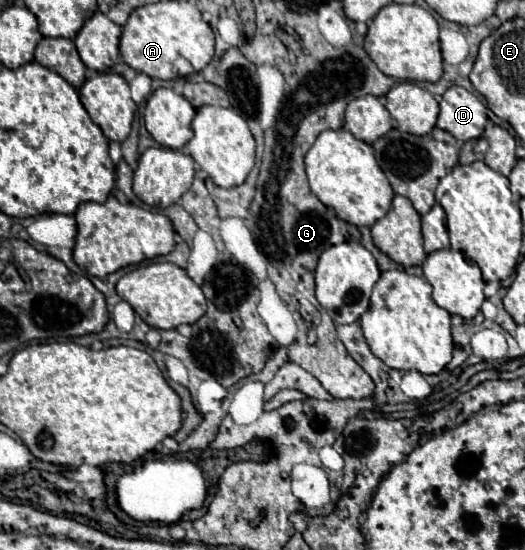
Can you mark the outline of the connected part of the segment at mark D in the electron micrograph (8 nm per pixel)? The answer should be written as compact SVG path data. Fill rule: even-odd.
M450 86L440 102L440 114L436 126L450 132L460 142L478 138L486 126L486 106L472 92Z

